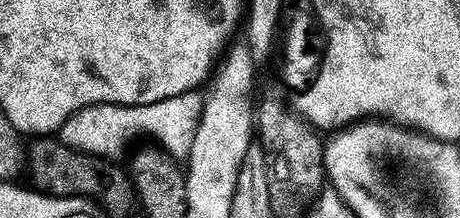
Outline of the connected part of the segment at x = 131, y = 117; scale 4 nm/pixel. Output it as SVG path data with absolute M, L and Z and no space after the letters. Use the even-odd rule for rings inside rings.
M194 90L137 107L124 107L120 103L99 103L93 107L83 107L60 126L58 138L66 146L76 151L85 151L88 155L116 157L131 139L149 135L152 138L149 140L159 144L167 154L184 157L192 148L196 127L200 124L200 114L204 112L204 101L205 96L199 90Z

